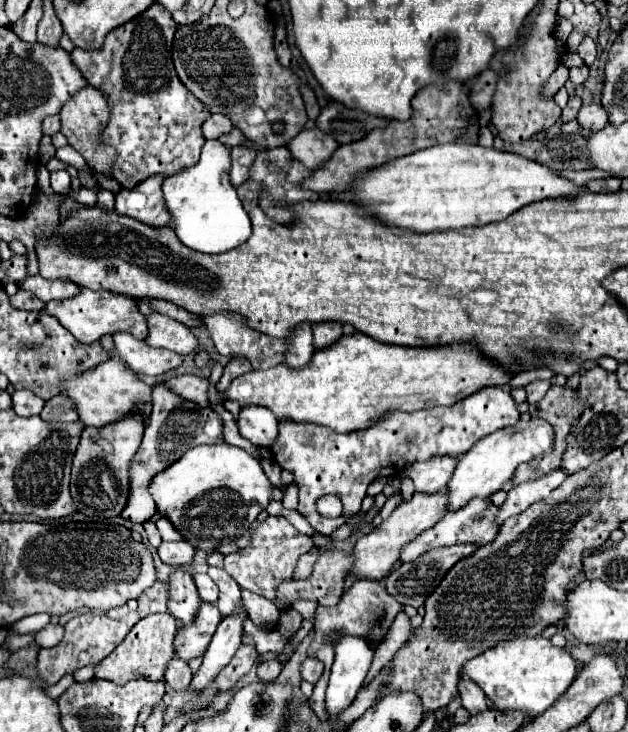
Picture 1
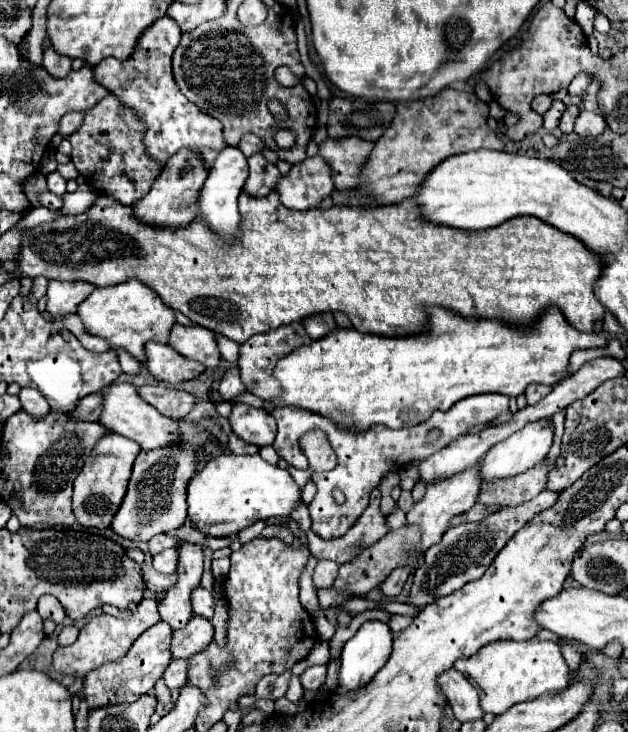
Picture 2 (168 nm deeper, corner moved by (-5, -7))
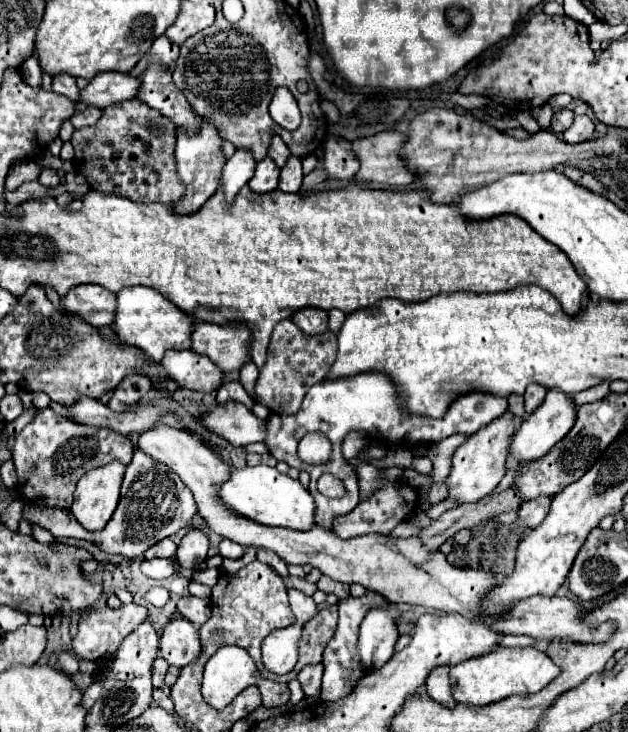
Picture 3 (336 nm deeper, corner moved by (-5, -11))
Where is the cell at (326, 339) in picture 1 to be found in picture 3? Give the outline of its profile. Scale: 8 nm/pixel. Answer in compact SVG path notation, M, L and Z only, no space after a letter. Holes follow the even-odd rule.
M300 309L292 315L292 321L308 335L318 335L328 329L328 313L322 309Z

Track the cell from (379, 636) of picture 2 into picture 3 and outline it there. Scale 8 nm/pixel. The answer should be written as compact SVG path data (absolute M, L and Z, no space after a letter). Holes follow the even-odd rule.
M392 605L386 609L370 609L364 617L358 637L358 657L364 671L380 669L390 661L398 639L398 629L394 623L396 609Z

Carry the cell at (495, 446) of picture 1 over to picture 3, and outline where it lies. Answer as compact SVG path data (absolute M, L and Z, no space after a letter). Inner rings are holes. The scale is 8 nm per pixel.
M548 391L544 403L516 431L516 435L510 443L510 453L508 453L510 463L524 465L524 463L544 457L572 429L574 419L576 419L576 407L574 407L574 403L570 403L570 397L562 395L562 391Z

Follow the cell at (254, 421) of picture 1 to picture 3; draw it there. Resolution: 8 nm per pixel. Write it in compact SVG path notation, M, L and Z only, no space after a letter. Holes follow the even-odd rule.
M226 403L216 407L202 409L204 425L224 437L228 443L236 447L246 447L250 443L258 443L266 439L266 423L258 419L250 409L242 407L242 403Z

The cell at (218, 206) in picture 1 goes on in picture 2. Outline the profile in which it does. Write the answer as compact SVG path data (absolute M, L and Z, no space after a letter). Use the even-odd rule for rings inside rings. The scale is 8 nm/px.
M226 147L218 159L214 161L210 175L200 191L200 201L198 201L198 217L206 219L206 223L210 225L210 229L214 233L218 233L220 237L226 237L228 241L236 235L238 227L240 227L240 213L238 213L238 195L244 187L248 175L248 163L246 157L242 155L242 151L238 151L236 147Z

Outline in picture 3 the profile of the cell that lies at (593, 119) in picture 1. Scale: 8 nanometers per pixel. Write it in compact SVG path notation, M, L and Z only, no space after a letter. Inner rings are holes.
M576 115L572 127L562 137L566 143L582 143L582 141L592 139L594 133L596 133L594 121L588 115Z

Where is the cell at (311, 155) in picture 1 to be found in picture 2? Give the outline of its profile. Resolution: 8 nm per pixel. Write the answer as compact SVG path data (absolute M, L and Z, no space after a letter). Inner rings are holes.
M360 137L350 139L326 139L320 145L320 155L332 167L332 177L336 189L346 191L350 187L358 187L358 175L362 175L362 163L370 157L374 141L366 141Z

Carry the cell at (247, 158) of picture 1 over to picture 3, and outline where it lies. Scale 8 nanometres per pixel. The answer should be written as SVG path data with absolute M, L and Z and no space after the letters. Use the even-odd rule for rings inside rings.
M264 157L264 159L256 165L256 173L254 173L254 177L248 181L248 187L250 187L254 193L270 193L270 191L278 189L278 175L280 175L278 165L276 165L270 157Z

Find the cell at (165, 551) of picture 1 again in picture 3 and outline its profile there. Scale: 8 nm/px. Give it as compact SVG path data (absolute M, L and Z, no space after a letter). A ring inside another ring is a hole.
M150 559L144 560L142 563L142 573L152 577L152 579L166 579L170 575L176 573L176 567L174 567L174 559Z

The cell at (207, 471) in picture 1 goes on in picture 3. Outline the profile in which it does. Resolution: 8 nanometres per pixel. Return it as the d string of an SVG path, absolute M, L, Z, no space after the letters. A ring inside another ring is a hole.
M268 465L242 467L242 469L234 467L230 471L230 479L226 479L220 485L218 501L236 515L242 515L262 525L288 527L298 531L310 529L314 525L314 499L308 493L308 489L304 489L298 479L290 479L288 475L282 475Z

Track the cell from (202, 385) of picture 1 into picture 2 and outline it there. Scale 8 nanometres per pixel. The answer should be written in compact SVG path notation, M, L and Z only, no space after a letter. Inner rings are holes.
M144 385L138 389L138 395L142 395L142 399L146 399L146 403L156 407L162 415L172 419L186 417L196 401L186 391L176 391L176 389L160 387L160 385Z

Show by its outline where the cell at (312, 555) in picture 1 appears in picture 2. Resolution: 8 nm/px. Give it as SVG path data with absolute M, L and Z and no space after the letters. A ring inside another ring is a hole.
M318 561L314 569L314 585L316 587L332 587L338 575L338 563L334 561Z

